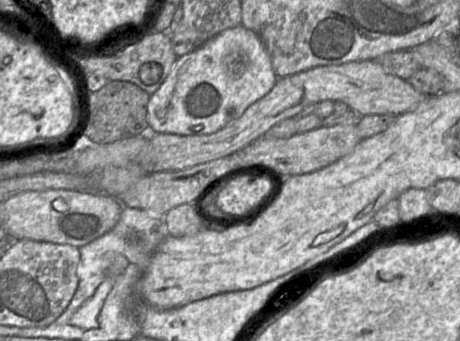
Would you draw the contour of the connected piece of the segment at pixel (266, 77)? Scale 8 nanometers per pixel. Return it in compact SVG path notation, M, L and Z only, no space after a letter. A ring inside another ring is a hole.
M240 25L224 30L192 52L178 57L170 74L150 97L147 121L156 133L207 135L215 133L241 117L246 109L263 98L278 80L271 57L255 32Z

